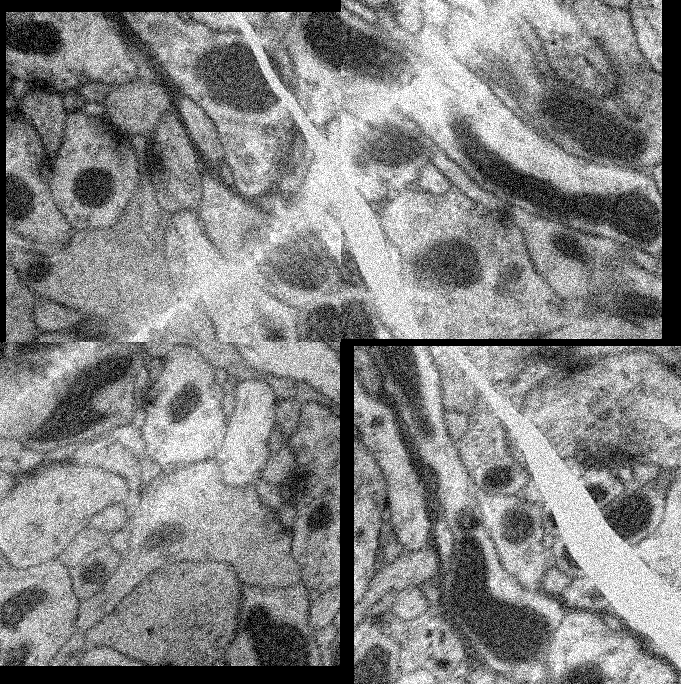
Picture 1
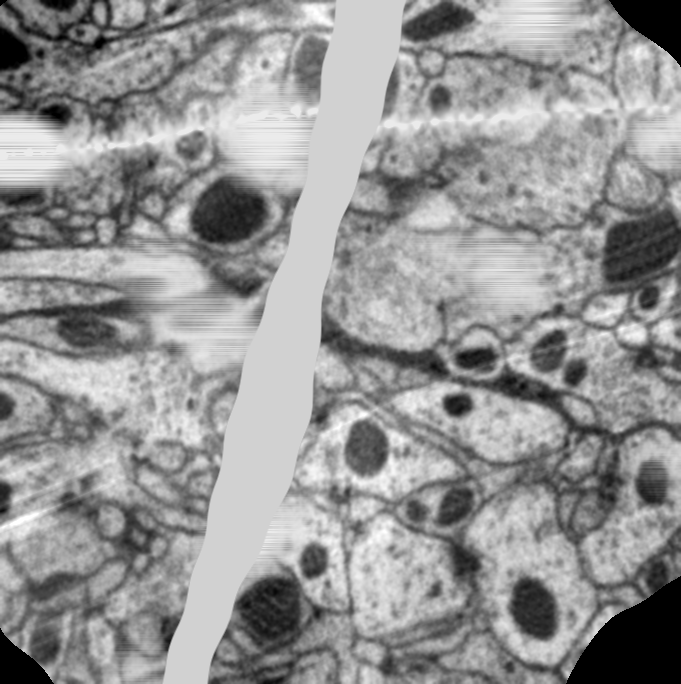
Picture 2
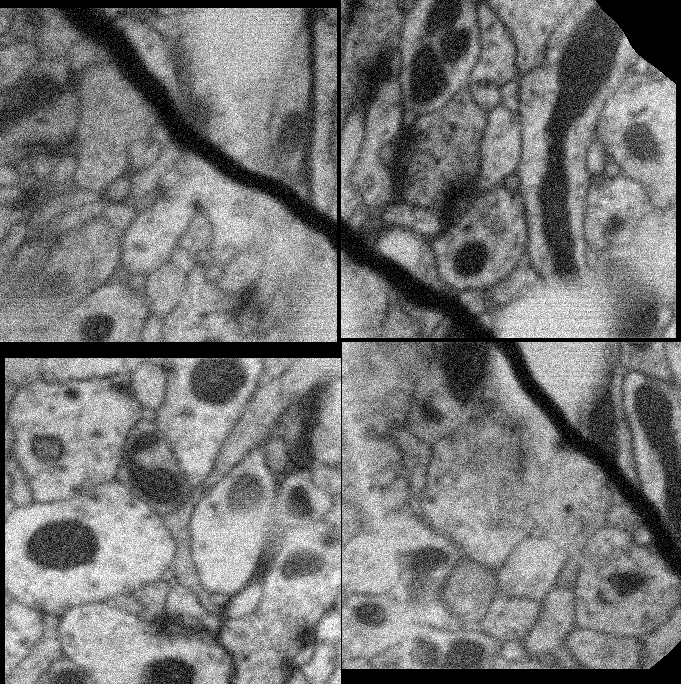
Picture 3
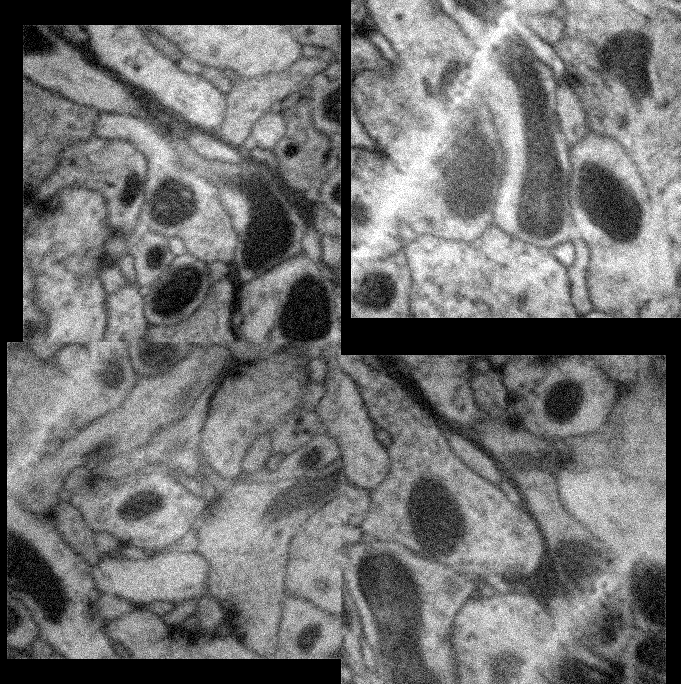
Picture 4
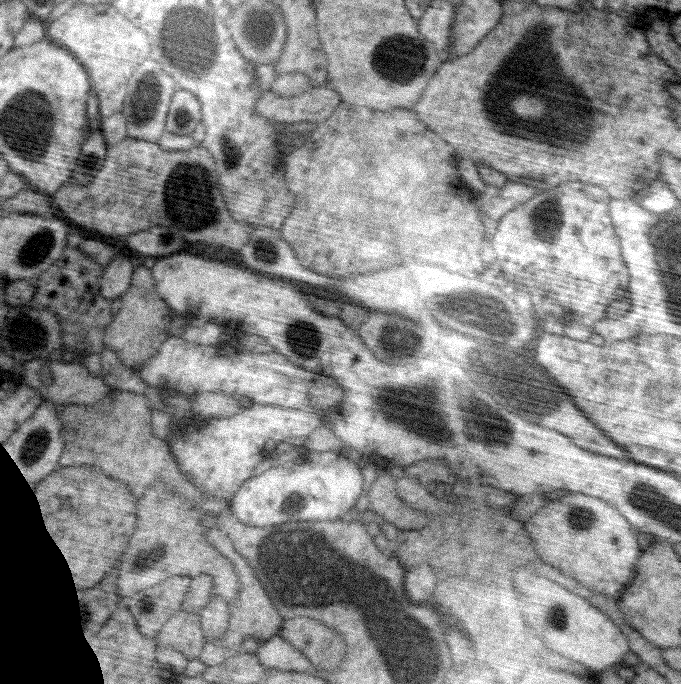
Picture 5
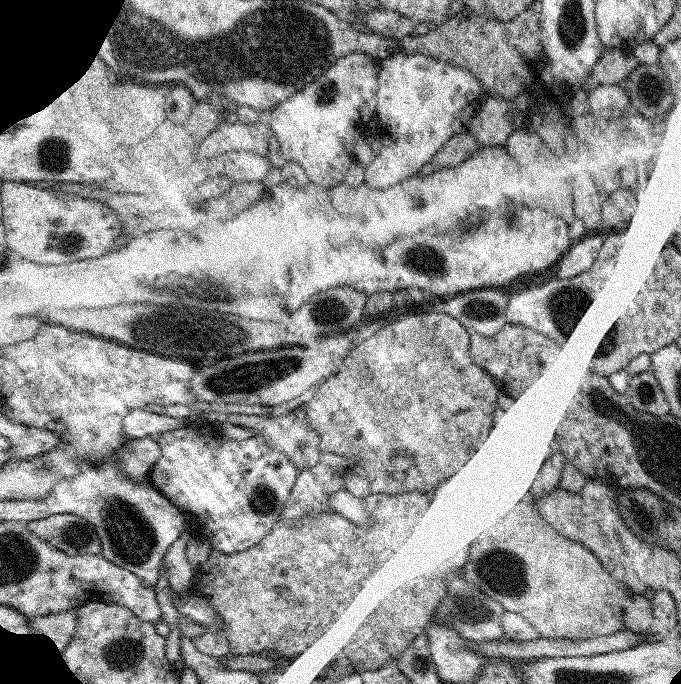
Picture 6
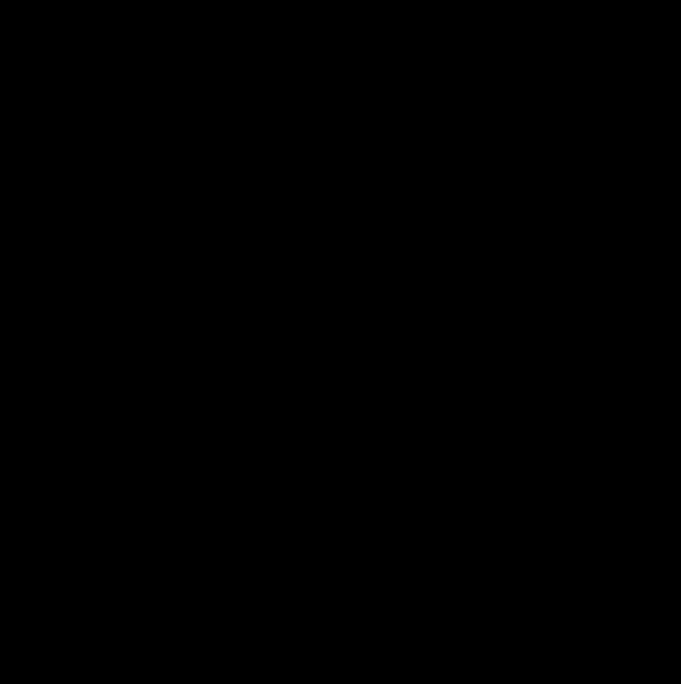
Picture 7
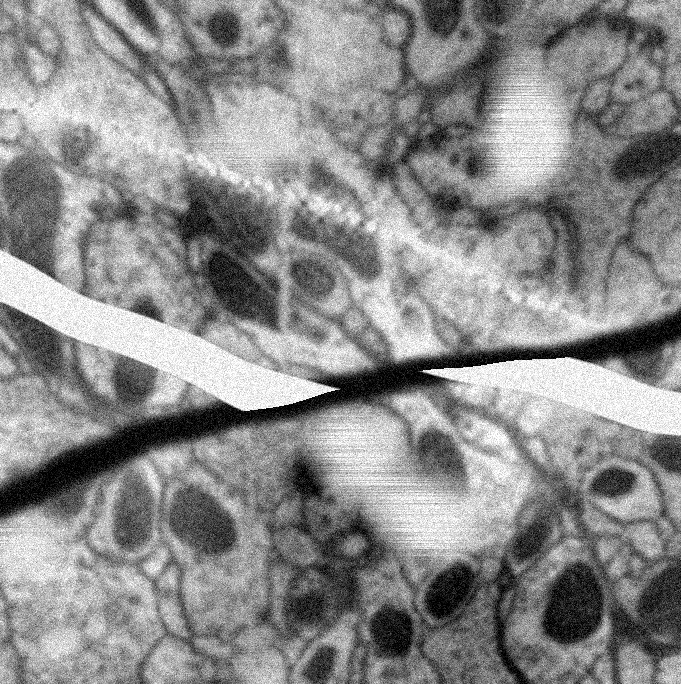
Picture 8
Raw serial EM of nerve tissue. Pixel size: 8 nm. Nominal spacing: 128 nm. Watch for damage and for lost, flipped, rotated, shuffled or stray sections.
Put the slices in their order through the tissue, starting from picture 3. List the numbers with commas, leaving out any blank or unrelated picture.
3, 2, 6, 5, 8, 4, 1

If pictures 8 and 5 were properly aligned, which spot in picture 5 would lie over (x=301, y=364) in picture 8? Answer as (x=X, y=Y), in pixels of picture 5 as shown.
(x=390, y=264)

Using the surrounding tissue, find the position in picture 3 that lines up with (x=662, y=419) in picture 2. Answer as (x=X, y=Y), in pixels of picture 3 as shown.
(x=233, y=680)

